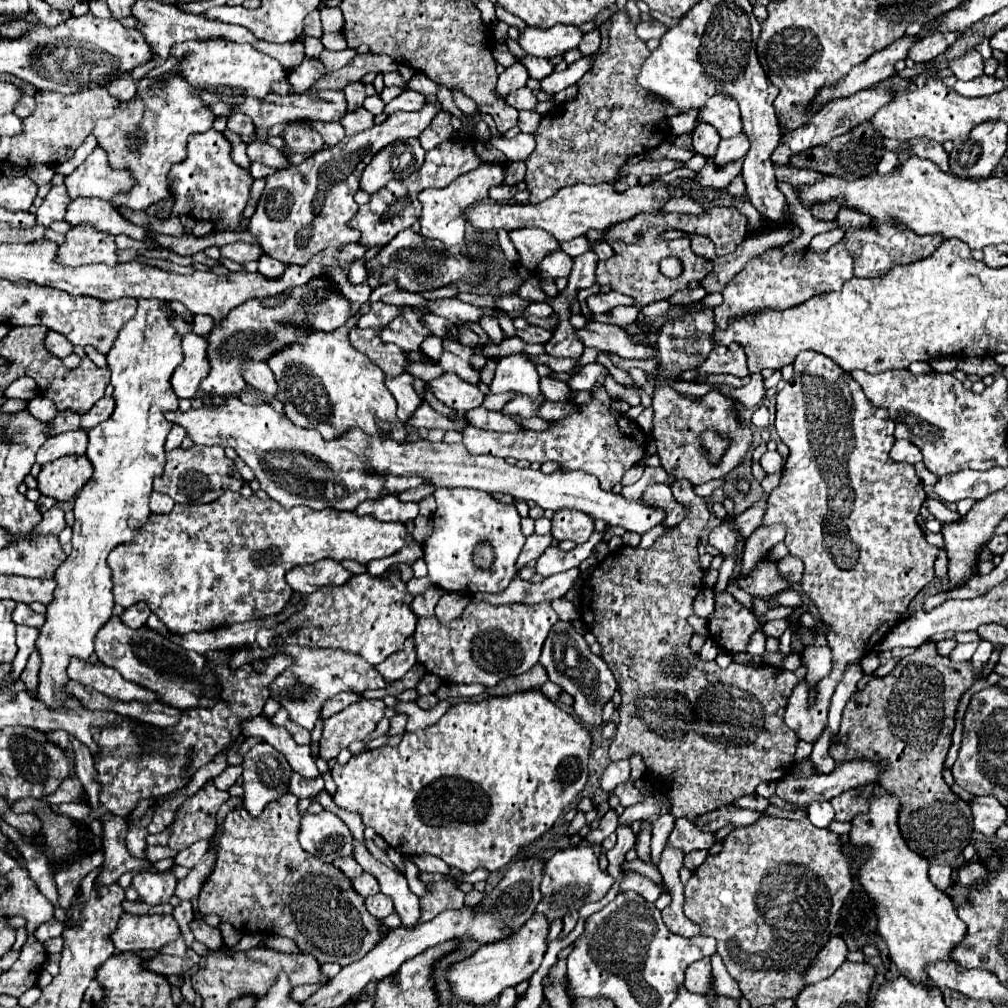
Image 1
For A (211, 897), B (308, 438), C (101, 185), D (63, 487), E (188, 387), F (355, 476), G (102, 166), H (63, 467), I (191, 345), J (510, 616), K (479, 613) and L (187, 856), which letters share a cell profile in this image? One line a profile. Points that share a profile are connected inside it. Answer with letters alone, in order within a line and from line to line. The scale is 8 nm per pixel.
A
B F
C G
D H
E I
J K
L

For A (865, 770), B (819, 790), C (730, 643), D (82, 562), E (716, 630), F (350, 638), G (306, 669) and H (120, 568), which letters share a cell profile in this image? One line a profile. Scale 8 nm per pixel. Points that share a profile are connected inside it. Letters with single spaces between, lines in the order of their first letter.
A B
C E
D
F
G
H

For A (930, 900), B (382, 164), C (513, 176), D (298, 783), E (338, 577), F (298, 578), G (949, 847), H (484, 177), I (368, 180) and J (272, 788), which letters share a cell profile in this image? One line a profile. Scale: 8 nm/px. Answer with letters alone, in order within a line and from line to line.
A
B I
C
D
E F
G
H
J

